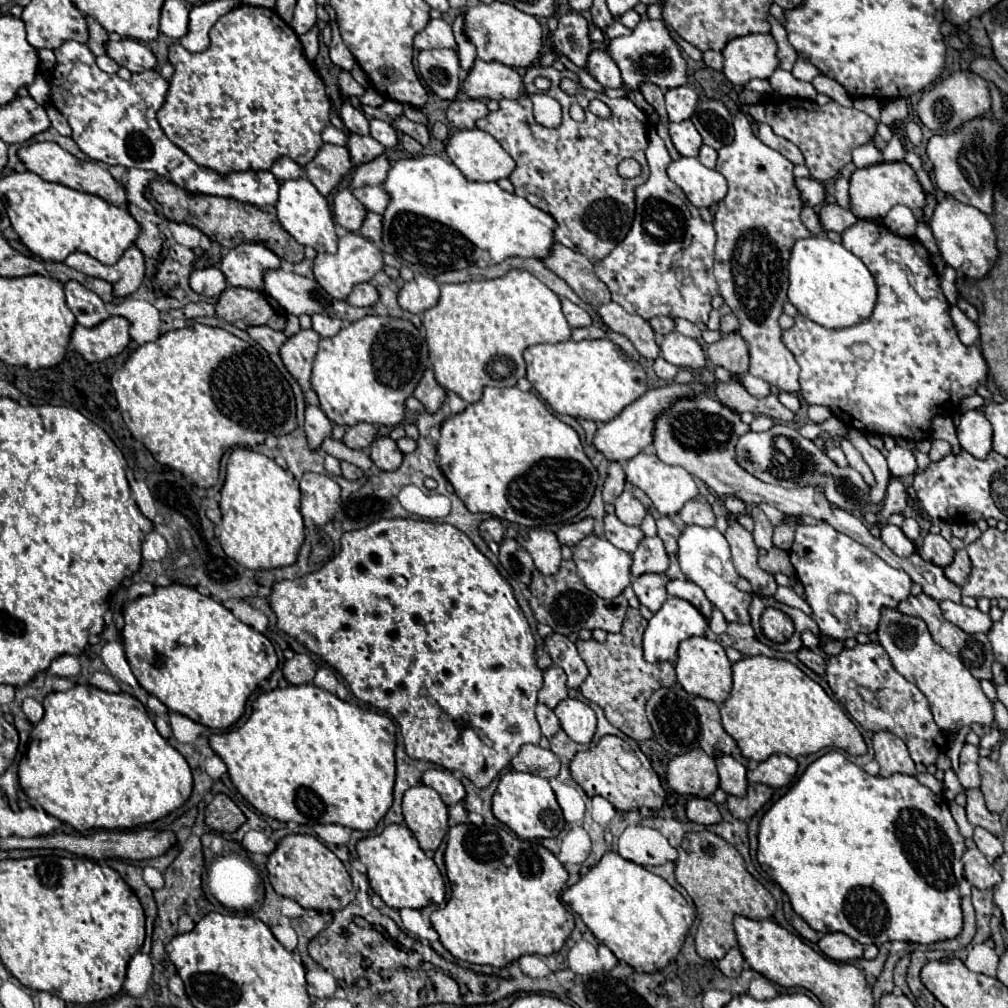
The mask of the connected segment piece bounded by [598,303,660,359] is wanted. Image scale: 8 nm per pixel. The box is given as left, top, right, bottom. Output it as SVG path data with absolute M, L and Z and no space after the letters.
M618 303L600 305L598 313L612 331L628 337L642 357L656 359L660 355L660 347L656 345L656 339L654 339L654 329L646 319L642 319L640 315L628 313Z

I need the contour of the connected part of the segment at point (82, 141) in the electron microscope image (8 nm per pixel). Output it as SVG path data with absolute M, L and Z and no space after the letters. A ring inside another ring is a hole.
M66 41L54 53L56 69L52 75L52 103L68 119L72 127L72 139L90 159L102 161L106 165L122 165L126 169L138 167L156 171L190 193L232 197L258 207L276 205L280 183L270 171L246 171L220 177L216 171L206 169L190 159L162 133L156 113L166 99L168 83L156 69L134 73L132 79L124 81L118 75L108 75L98 69L92 51L84 43Z

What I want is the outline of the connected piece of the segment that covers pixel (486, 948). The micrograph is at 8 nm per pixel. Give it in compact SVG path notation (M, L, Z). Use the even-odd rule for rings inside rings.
M454 825L448 831L448 847L444 853L446 875L450 881L450 899L444 909L430 915L432 927L440 935L440 943L456 957L468 963L504 967L526 953L552 955L560 951L566 937L574 929L574 917L560 903L560 891L566 885L568 871L540 843L516 837L506 825Z

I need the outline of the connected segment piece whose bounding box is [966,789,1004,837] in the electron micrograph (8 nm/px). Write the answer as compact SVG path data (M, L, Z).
M968 789L966 791L966 815L968 815L968 821L972 825L980 825L984 827L986 831L994 833L996 837L1002 837L1002 823L998 819L998 815L990 813L988 807L986 807L986 801L984 801L984 795L980 789Z

